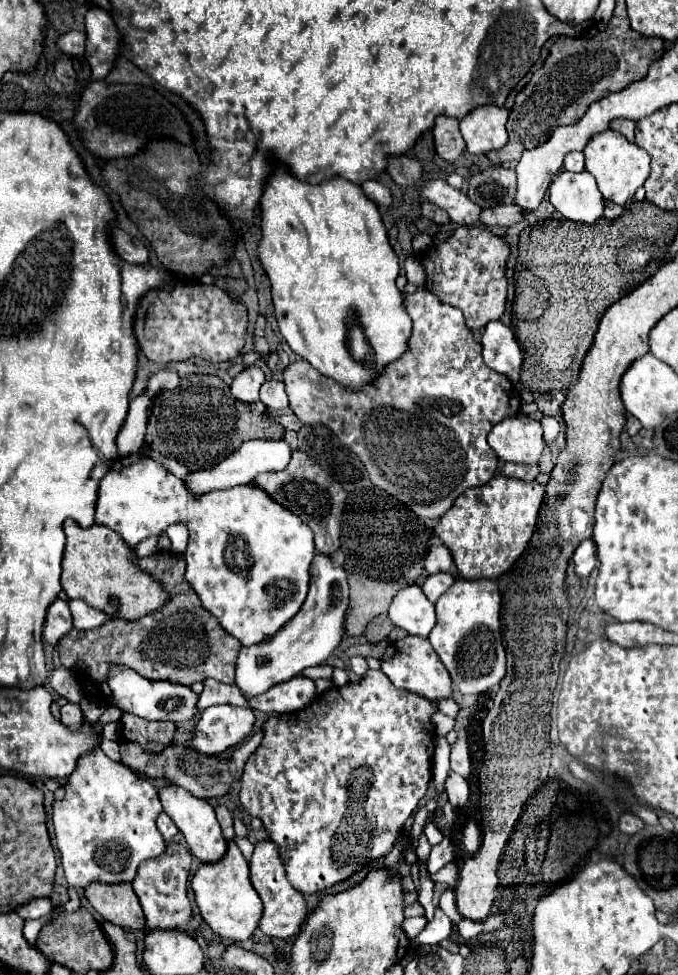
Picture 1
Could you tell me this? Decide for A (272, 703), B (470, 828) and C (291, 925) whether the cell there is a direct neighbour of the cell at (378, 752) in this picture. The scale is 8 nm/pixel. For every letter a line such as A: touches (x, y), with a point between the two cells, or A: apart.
A: touches (295, 711)
B: apart
C: touches (284, 867)

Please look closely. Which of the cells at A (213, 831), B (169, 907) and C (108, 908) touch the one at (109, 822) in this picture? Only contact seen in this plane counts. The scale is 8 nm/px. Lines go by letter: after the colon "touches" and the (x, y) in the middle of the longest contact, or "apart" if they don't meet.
A: touches (160, 800)
B: touches (147, 859)
C: touches (106, 883)

